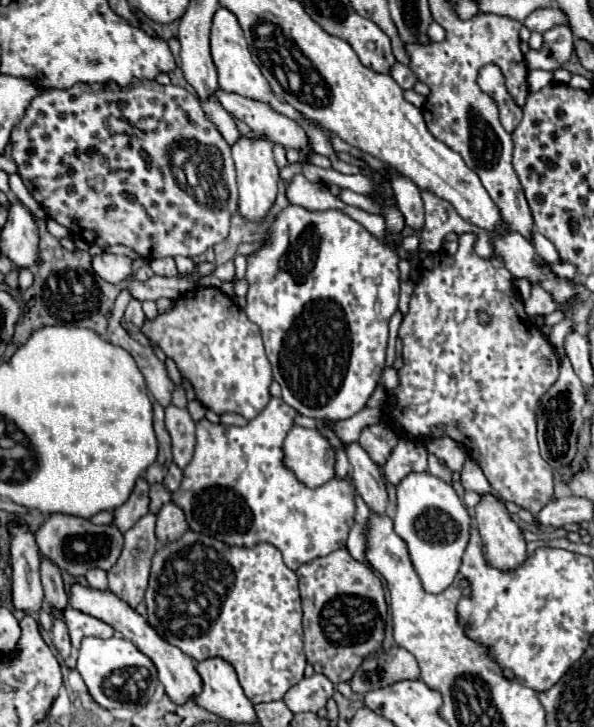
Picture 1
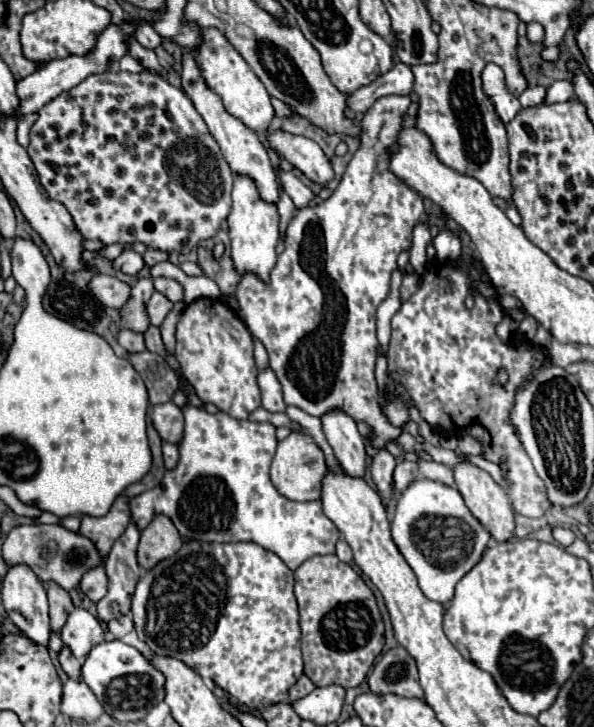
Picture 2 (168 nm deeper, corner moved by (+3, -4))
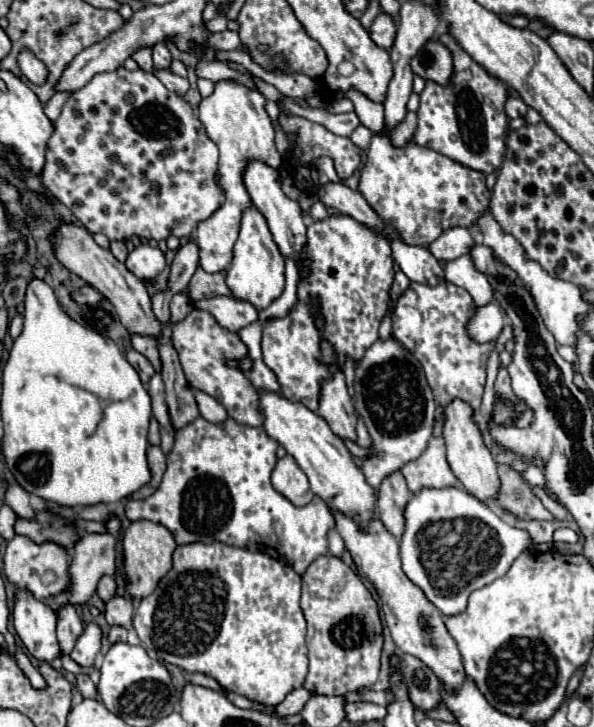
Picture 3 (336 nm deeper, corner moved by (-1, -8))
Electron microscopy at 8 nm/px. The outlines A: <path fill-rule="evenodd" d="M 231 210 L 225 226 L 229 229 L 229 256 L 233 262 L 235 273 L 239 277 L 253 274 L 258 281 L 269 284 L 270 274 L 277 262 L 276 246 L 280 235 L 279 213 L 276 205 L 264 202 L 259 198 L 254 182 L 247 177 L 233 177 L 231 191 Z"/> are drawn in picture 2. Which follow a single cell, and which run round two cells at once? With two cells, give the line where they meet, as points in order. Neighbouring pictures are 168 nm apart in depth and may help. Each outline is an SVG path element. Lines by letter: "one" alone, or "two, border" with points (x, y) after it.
A: one

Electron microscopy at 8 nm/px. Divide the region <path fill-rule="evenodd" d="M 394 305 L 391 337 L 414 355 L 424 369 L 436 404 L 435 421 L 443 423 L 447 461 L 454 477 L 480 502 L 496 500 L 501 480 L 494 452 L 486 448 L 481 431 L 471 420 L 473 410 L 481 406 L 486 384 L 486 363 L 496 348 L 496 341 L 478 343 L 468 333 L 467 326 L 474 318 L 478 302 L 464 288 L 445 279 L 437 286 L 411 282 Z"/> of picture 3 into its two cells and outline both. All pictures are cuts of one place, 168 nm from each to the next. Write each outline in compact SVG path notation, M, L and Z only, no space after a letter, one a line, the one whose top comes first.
M445 279L437 286L411 282L408 289L396 299L394 305L395 310L391 316L391 337L414 355L422 365L436 404L435 421L444 420L446 405L454 399L469 403L473 410L479 408L484 394L484 384L486 384L486 363L491 352L496 348L496 341L478 343L468 333L467 326L470 319L474 318L478 302L475 302L464 288L451 284Z
M454 399L447 403L446 415L443 423L443 438L447 448L447 461L454 477L465 490L478 498L480 502L489 503L498 498L501 480L498 477L497 463L494 461L494 452L490 452L482 441L482 433L471 417L473 409L469 403Z

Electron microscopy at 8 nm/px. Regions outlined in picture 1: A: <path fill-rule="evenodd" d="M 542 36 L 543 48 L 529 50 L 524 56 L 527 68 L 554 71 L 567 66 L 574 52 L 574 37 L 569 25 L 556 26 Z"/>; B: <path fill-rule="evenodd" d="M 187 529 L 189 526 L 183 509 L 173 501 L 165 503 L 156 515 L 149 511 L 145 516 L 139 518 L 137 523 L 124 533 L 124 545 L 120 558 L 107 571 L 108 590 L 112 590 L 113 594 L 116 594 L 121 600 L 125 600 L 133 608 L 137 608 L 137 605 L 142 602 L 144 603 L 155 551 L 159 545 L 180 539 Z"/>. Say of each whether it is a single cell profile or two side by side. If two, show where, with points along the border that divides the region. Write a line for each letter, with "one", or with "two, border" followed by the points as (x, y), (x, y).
A: one
B: two, border (156, 514), (154, 534), (159, 544)

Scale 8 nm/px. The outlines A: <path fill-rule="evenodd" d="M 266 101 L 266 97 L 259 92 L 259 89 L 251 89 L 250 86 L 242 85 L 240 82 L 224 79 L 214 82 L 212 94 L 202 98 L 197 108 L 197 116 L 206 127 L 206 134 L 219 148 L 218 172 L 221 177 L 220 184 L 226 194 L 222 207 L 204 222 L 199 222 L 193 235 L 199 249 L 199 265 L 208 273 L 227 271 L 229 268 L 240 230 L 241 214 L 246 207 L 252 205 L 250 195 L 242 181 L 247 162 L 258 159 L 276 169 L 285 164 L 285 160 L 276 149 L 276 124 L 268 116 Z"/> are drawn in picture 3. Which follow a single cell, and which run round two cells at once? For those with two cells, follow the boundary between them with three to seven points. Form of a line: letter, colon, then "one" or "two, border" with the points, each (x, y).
A: one

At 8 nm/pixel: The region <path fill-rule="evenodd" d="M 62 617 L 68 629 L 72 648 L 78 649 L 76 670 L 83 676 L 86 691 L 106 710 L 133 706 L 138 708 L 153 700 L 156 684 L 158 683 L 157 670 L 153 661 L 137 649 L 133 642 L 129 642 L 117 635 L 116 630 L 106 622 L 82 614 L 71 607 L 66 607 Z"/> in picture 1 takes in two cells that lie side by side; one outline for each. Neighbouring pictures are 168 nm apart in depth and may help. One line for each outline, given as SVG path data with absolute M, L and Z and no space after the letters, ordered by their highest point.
M66 607L62 617L68 629L72 648L79 649L84 638L112 638L117 636L116 630L106 622L93 618L88 614L82 614L71 607Z
M122 636L112 638L84 638L78 649L76 670L83 676L86 691L106 710L133 706L138 708L153 700L156 684L158 683L157 670L153 661L137 649L133 642Z

